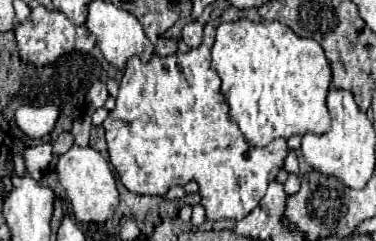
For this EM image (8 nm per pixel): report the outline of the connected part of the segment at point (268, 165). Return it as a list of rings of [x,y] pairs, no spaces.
[[[212,24],[204,26],[204,40],[198,48],[186,54],[174,56],[152,56],[150,62],[142,62],[138,56],[128,60],[124,78],[120,82],[120,92],[116,96],[116,108],[106,116],[104,130],[108,142],[110,162],[114,164],[120,182],[134,194],[164,196],[172,186],[184,186],[196,180],[200,186],[202,206],[206,208],[208,220],[242,220],[250,214],[262,200],[268,184],[276,178],[278,170],[284,166],[288,146],[284,138],[276,138],[264,148],[252,148],[246,144],[238,124],[230,120],[228,104],[220,92],[220,76],[210,66],[210,50],[214,44],[216,28]]]

